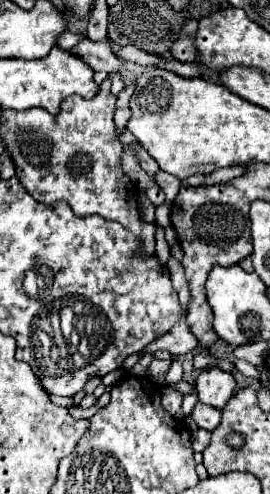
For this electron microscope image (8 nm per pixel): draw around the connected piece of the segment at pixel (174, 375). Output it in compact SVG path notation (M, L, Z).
M172 361L171 367L166 375L166 383L174 384L182 380L183 368L181 362Z

